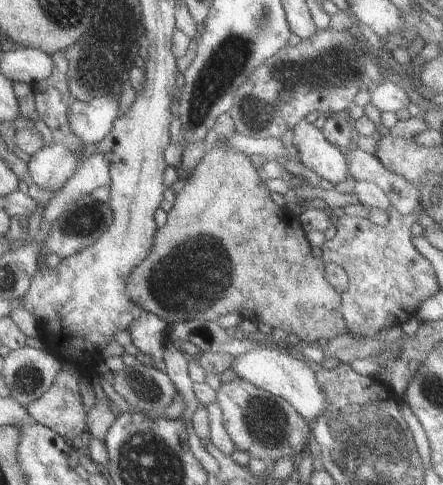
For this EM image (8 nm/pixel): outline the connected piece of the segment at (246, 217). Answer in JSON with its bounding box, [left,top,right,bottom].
[125,140,345,344]

